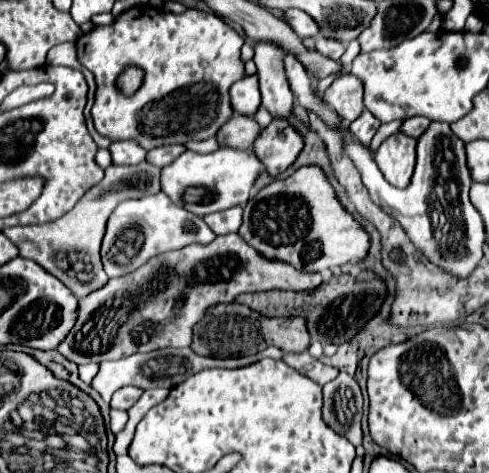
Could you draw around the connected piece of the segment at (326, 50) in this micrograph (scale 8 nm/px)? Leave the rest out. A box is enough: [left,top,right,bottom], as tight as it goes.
[317,38,345,62]

